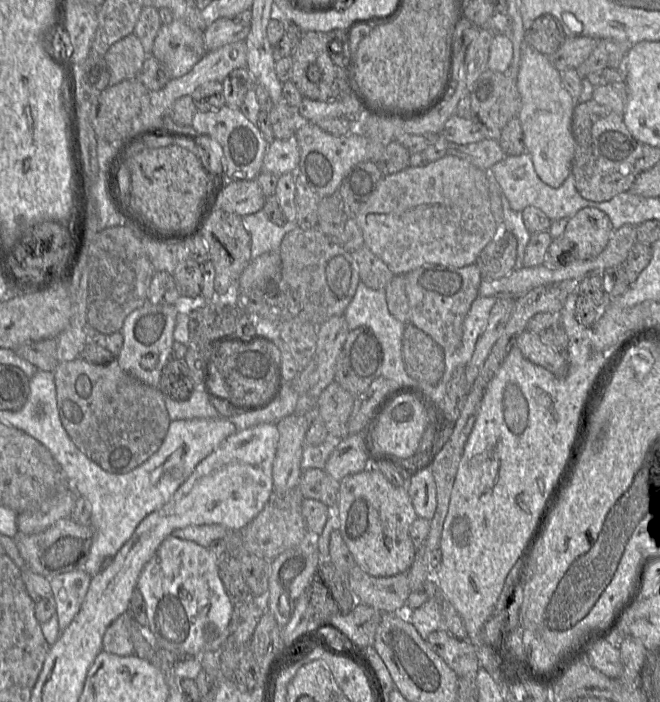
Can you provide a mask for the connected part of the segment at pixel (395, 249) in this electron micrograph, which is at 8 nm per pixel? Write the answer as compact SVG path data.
M447 154L436 161L429 162L425 166L408 166L397 173L383 175L375 191L362 208L354 214L354 217L362 231L364 245L378 256L395 275L405 275L425 264L438 264L453 267L464 267L470 264L475 264L485 246L501 232L501 226L498 224L491 211L488 171L480 169L472 163L452 154Z

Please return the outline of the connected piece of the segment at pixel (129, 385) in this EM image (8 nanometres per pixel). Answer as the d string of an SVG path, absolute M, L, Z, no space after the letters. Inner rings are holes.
M77 357L76 359L71 361L60 362L53 371L53 374L56 389L57 408L62 426L66 430L73 443L78 447L78 449L80 449L103 470L112 474L126 474L143 464L160 448L167 434L171 420L165 406L165 395L159 388L149 386L139 379L135 378L134 376L130 375L129 373L125 372L119 366L116 359L114 359L107 365L98 365L87 362L81 357Z

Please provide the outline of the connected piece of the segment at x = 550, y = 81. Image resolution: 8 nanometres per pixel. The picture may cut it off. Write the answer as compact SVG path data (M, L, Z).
M525 39L521 44L517 87L521 96L518 118L520 119L524 134L526 151L532 157L534 169L539 178L548 186L558 188L569 176L575 154L572 117L577 102L562 85L560 71L551 63L549 56L538 52Z

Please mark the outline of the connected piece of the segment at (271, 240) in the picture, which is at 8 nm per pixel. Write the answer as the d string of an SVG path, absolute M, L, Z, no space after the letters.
M263 210L243 216L242 223L251 237L251 259L271 250L279 250L285 234L298 227L296 221L278 226L267 218Z

